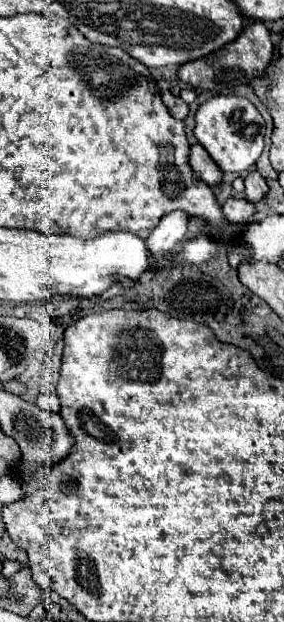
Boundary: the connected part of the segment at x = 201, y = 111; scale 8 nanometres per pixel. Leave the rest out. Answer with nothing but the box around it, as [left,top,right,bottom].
[195,95,265,173]

